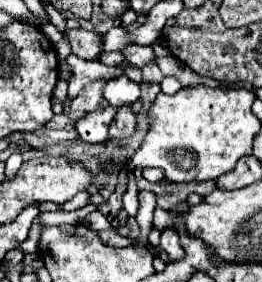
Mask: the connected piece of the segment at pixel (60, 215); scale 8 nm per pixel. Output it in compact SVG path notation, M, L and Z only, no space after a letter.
M88 204L85 207L82 207L74 211L60 211L55 212L43 212L38 215L40 222L47 225L63 225L63 224L72 224L81 223L86 215L97 210L96 205Z

